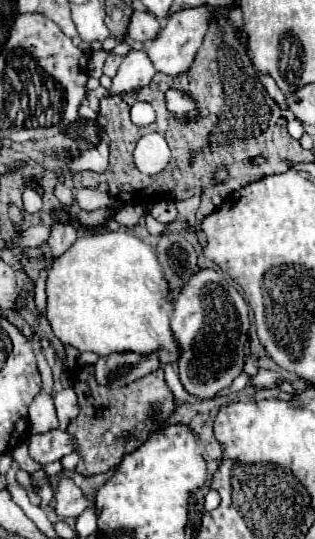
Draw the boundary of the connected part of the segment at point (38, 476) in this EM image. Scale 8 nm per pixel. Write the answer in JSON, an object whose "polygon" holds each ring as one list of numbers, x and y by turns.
{"polygon":[[37,470,35,474,31,474,31,486,41,496,41,508,47,508,53,500,53,494,55,494,51,478,43,470]]}

